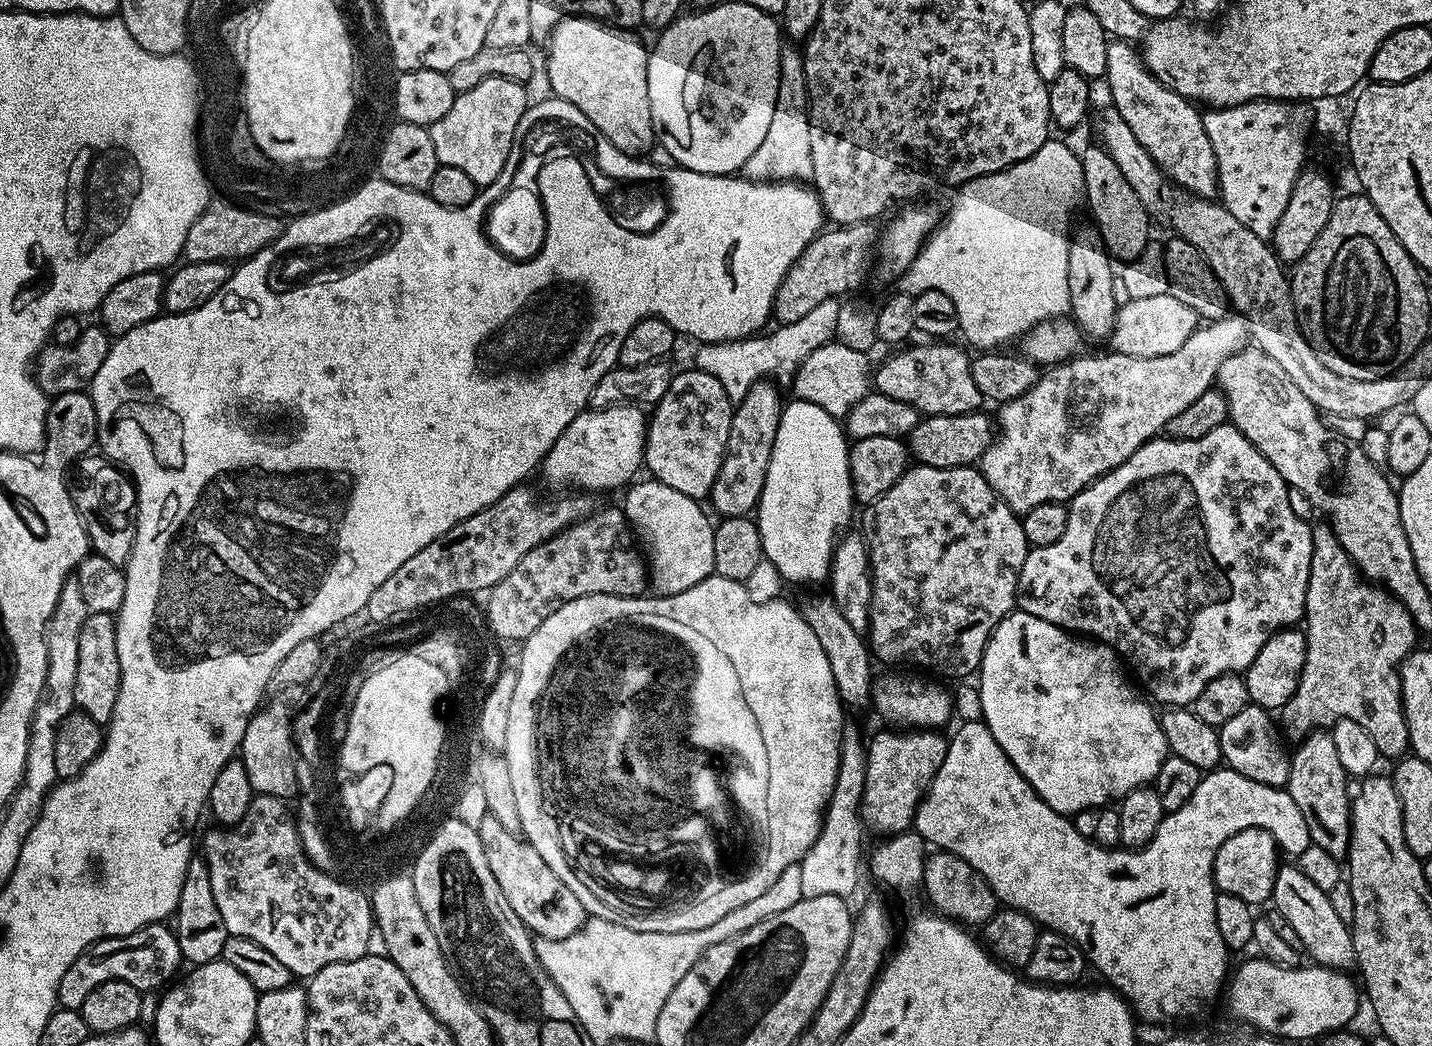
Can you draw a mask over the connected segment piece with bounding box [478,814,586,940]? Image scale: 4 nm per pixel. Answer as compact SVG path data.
M491 815L478 824L480 840L486 850L486 862L494 878L498 878L498 886L502 886L502 894L506 894L506 902L510 902L510 910L522 918L528 931L545 940L561 940L570 938L577 932L586 919L582 902L574 898L574 894L562 883L562 878L554 874L552 864L538 855L538 850L530 846L528 841L519 835L510 833Z

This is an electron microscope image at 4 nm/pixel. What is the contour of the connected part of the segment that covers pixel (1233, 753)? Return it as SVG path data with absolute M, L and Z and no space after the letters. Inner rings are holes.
M1249 702L1241 712L1234 714L1234 718L1230 718L1230 722L1220 725L1221 754L1223 763L1238 774L1266 786L1284 788L1290 778L1290 752L1284 749L1281 729L1277 721L1276 724L1272 721L1272 716L1269 709Z

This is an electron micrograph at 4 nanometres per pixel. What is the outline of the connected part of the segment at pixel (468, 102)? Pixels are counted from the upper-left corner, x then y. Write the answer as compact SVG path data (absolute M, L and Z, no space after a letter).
M486 78L474 90L459 93L454 106L428 128L437 165L455 166L478 186L494 182L502 174L506 158L510 158L514 130L518 130L518 122L522 122L522 114L530 103L528 90L523 84L510 82L510 78Z

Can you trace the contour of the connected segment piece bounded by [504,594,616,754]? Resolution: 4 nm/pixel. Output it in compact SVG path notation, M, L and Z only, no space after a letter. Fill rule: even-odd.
M586 594L582 598L574 598L574 602L566 602L534 630L528 639L523 641L520 652L520 664L515 665L517 682L515 683L514 698L511 699L510 715L507 716L509 730L506 734L504 752L531 754L532 744L536 741L533 735L536 726L536 706L540 696L550 682L552 664L556 664L556 657L563 652L565 645L572 642L572 648L580 644L580 634L592 636L592 632L600 632L600 624L604 624L606 614L614 614L616 596L614 594ZM596 624L596 628L592 628Z

